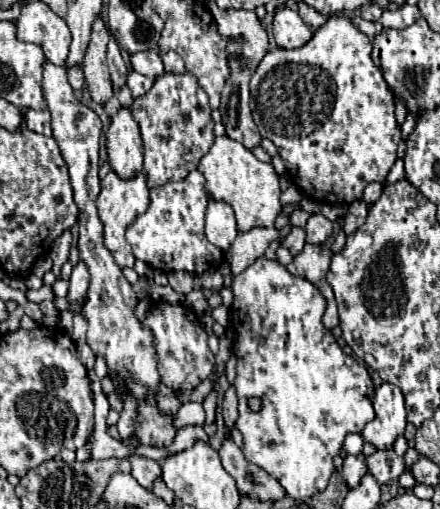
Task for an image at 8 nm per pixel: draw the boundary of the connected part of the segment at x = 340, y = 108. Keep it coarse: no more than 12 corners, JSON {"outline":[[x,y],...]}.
{"outline":[[330,17],[268,51],[254,123],[306,197],[348,205],[396,161],[370,39]]}

